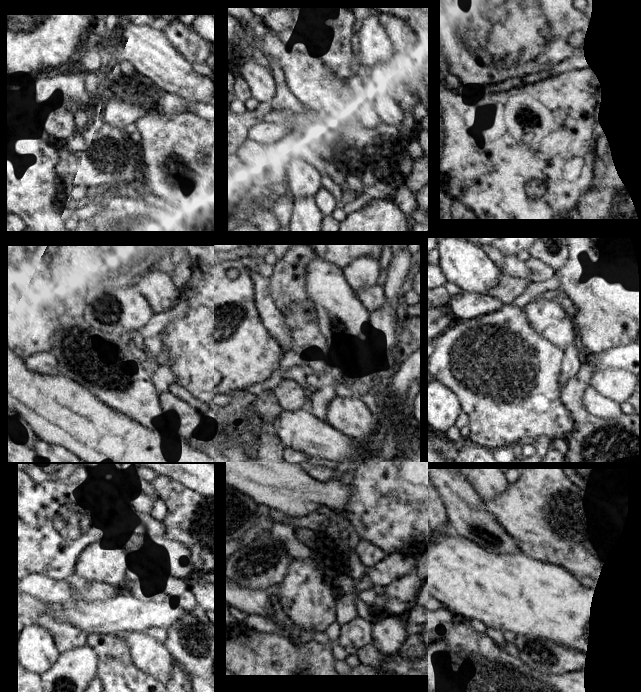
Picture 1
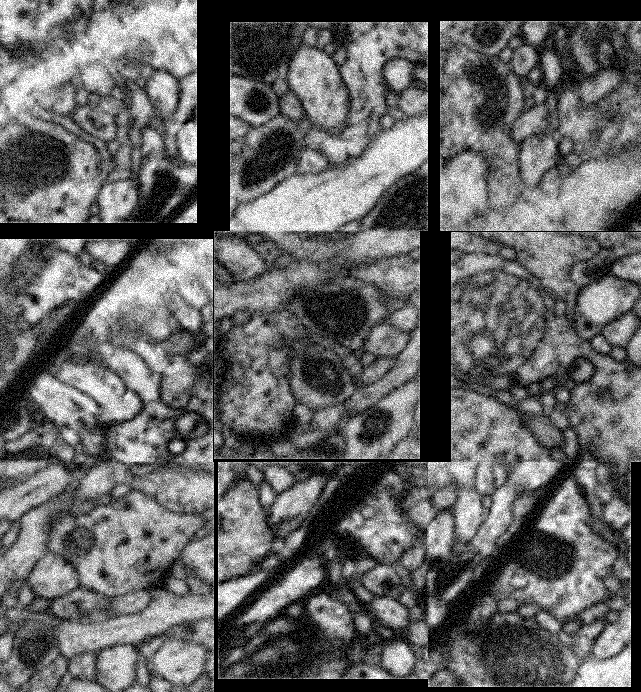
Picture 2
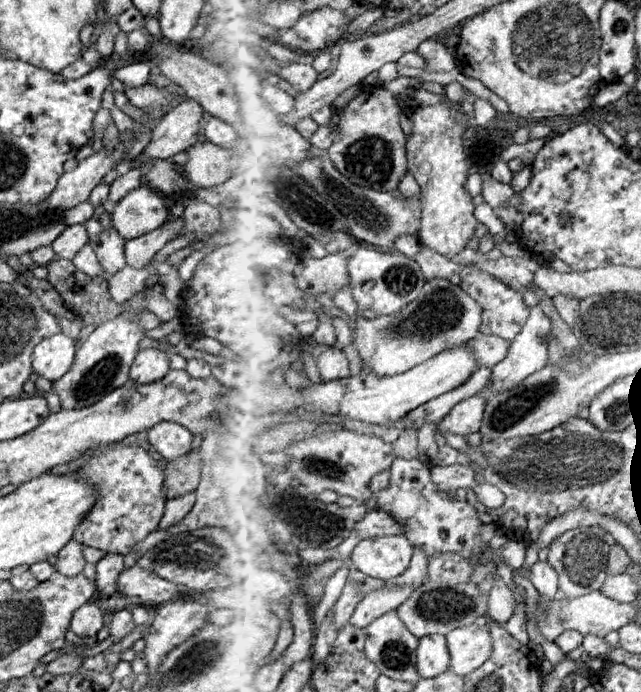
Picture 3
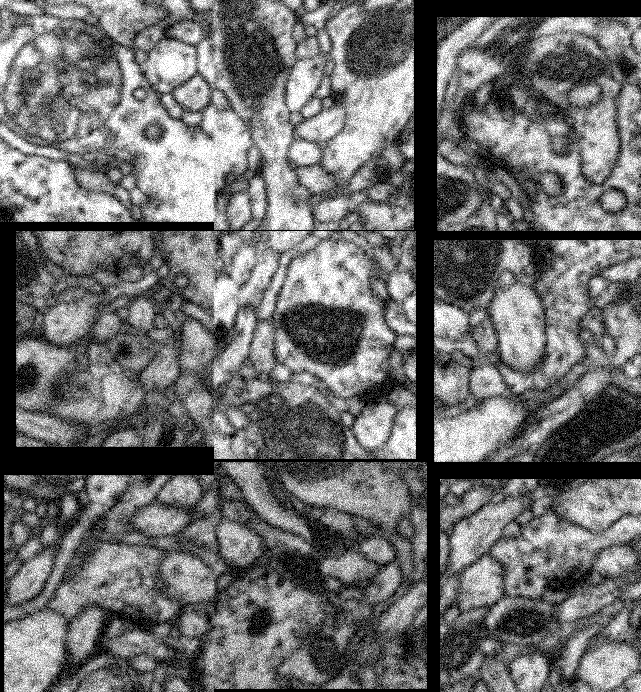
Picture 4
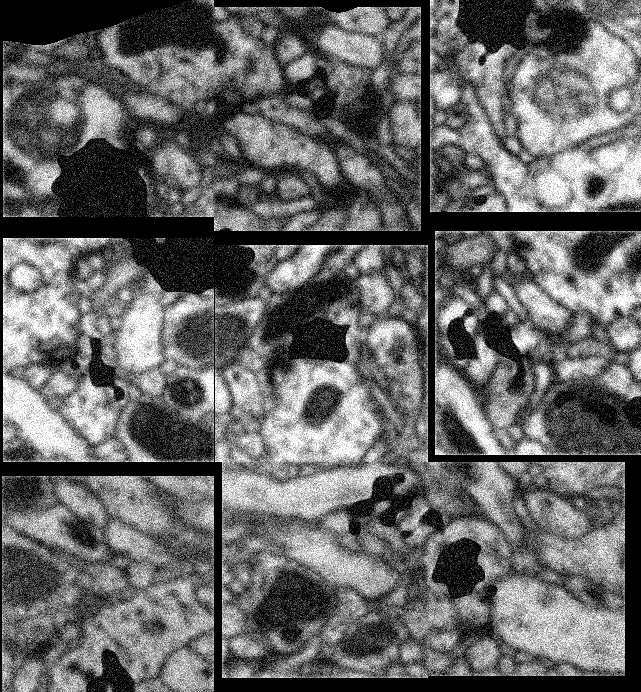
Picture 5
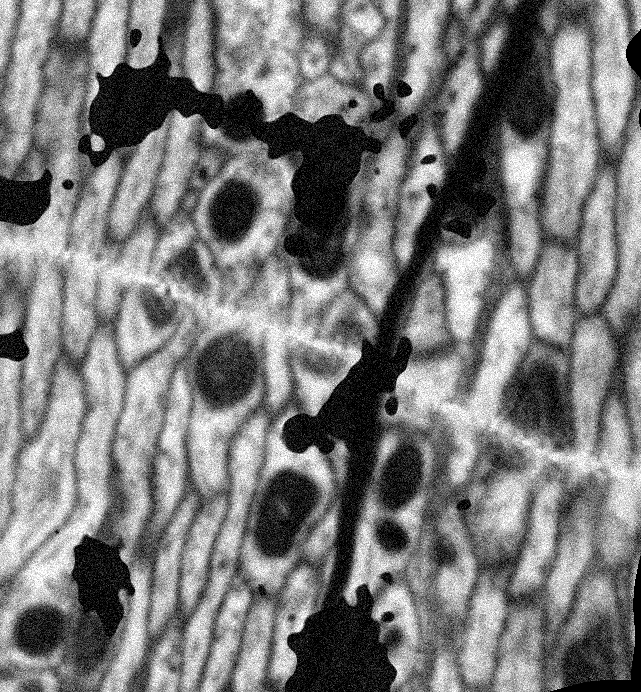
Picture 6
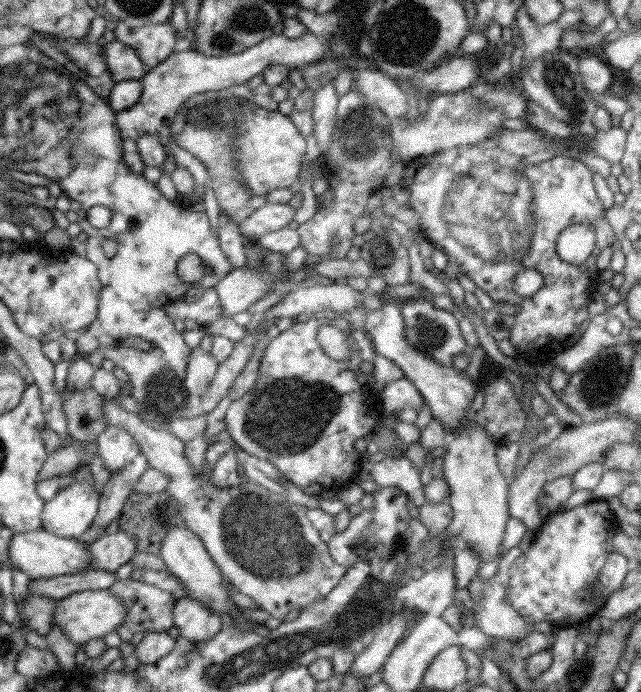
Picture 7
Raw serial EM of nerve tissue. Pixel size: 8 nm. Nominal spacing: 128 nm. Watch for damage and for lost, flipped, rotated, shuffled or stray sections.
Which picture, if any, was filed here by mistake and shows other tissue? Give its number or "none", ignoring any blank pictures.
6

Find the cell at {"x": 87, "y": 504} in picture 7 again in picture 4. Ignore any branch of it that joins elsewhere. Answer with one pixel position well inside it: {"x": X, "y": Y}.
{"x": 109, "y": 479}

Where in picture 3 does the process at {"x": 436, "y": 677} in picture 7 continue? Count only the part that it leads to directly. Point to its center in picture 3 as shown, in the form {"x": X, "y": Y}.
{"x": 385, "y": 558}

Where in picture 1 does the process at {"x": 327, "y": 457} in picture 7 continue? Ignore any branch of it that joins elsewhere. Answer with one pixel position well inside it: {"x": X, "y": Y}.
{"x": 214, "y": 323}

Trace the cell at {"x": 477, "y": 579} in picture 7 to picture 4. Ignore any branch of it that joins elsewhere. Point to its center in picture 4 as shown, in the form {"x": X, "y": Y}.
{"x": 613, "y": 561}

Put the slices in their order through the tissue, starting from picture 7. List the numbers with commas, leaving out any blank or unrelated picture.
7, 4, 2, 1, 5, 3

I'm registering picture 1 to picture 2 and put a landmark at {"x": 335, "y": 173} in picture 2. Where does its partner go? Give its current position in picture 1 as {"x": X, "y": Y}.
{"x": 32, "y": 375}

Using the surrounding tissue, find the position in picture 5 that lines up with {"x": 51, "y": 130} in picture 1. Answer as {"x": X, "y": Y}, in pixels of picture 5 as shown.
{"x": 83, "y": 269}

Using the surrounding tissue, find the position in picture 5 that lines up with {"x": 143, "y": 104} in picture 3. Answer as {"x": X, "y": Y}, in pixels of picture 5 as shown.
{"x": 453, "y": 187}

